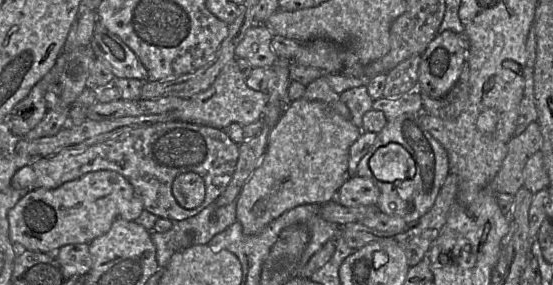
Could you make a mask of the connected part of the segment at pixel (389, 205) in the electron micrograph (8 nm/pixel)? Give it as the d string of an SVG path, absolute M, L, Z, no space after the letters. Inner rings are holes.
M420 112L405 113L388 121L377 134L376 141L367 154L360 160L356 172L360 177L371 179L378 187L380 195L377 207L379 210L388 215L399 216L407 223L419 219L431 209L449 173L448 154L443 146L423 126ZM388 143L398 143L411 154L416 164L416 173L412 179L389 183L375 178L369 167L370 158L381 146Z

